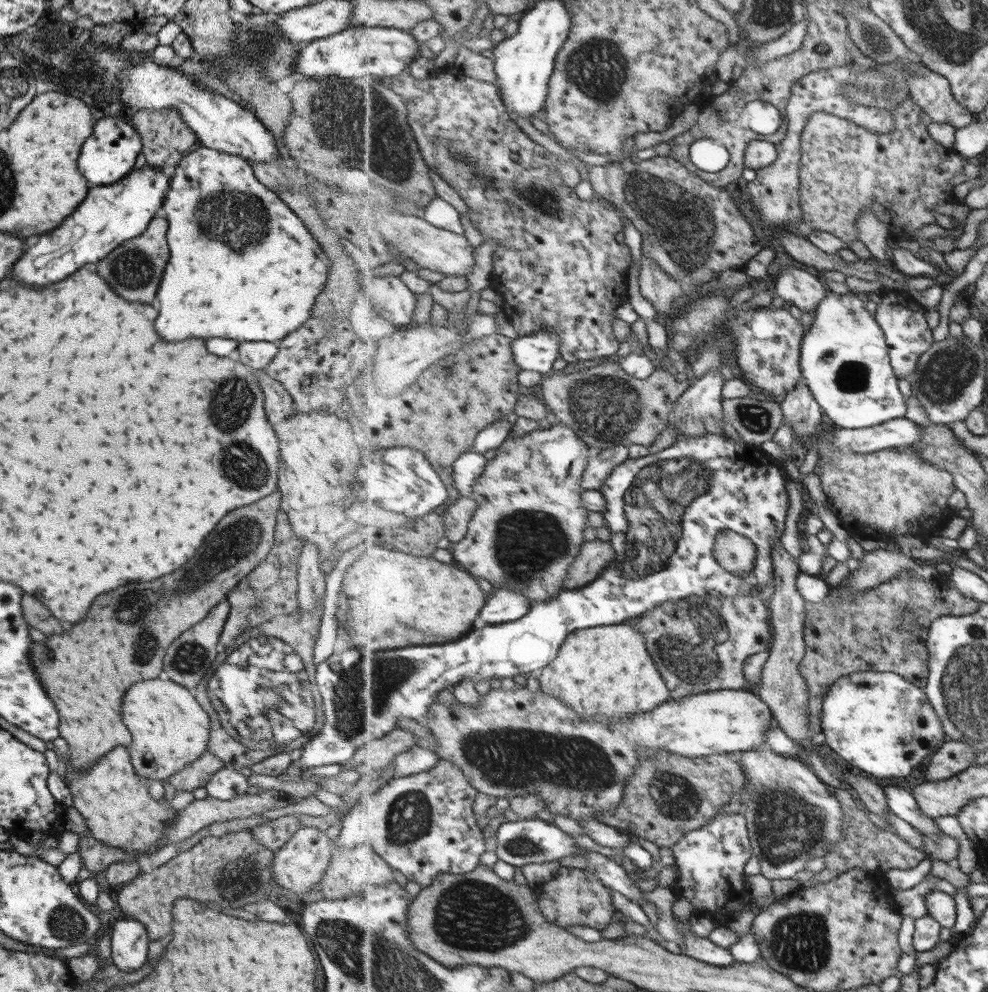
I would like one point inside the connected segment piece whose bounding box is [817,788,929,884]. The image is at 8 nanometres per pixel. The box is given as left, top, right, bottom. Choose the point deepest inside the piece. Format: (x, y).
(866, 845)

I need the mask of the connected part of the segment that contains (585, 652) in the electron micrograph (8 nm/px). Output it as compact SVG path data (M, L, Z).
M632 622L573 632L557 660L538 674L546 693L562 697L580 718L632 718L673 698L667 680L648 650L647 636Z

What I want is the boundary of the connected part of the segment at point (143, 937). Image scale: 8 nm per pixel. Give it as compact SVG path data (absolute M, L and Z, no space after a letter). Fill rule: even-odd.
M128 917L114 923L111 938L113 966L122 972L132 972L146 962L148 932L140 921Z

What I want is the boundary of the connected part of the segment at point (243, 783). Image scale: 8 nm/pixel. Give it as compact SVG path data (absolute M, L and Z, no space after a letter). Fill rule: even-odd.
M224 766L217 770L216 774L210 778L210 782L205 785L208 794L218 800L232 800L241 794L248 792L249 781L236 768Z

